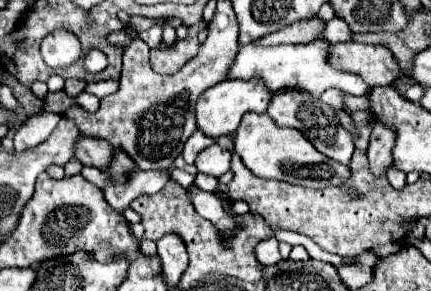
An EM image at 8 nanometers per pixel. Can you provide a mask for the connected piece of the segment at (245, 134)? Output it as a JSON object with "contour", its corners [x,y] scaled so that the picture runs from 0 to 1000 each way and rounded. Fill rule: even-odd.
{"contour":[[[619,388],[564,395],[559,430],[541,464],[541,512],[559,540],[564,567],[606,615],[643,615],[698,643],[722,643],[722,649],[782,643],[814,615],[814,595],[800,567],[787,567],[763,540],[749,540],[722,498],[722,485],[703,471],[703,457],[675,436],[647,436]]]}

